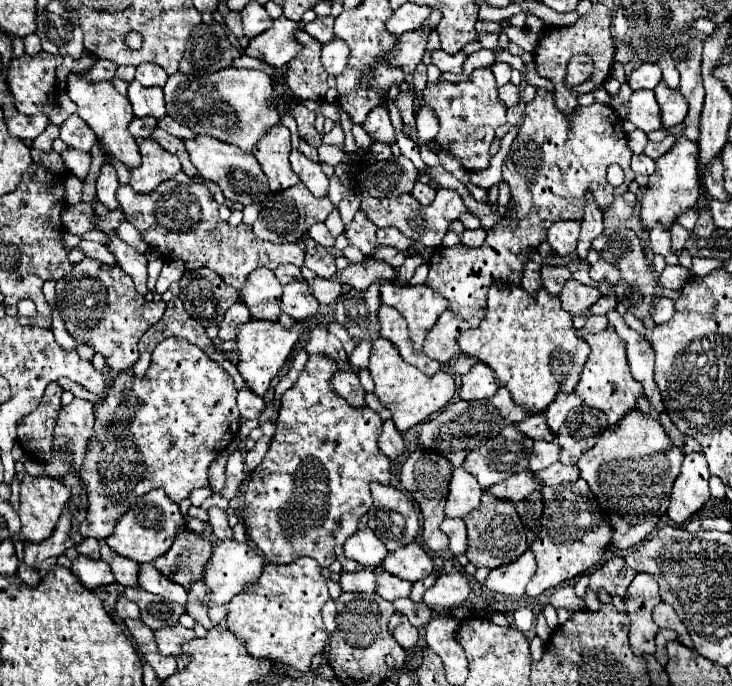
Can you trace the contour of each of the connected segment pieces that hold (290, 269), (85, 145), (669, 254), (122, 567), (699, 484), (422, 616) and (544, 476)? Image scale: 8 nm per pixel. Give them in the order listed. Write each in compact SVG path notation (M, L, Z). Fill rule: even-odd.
M285 265L285 267L277 267L275 269L275 277L287 285L291 281L299 281L301 279L301 269L299 267L293 267L293 265Z
M71 115L63 125L61 125L61 135L59 135L71 149L79 151L91 151L91 147L97 141L97 135L89 129L89 125L79 117Z
M653 227L649 231L649 245L651 245L653 253L665 257L667 265L677 265L677 255L671 249L671 235L669 235L669 231L665 231L661 227Z
M99 541L99 547L101 547L101 559L111 565L115 581L123 587L137 587L137 567L139 565L133 563L131 559L125 559L113 553L105 541Z
M689 453L683 459L681 473L675 479L667 515L677 525L687 523L709 503L709 469L703 453Z
M395 599L393 601L397 613L403 613L407 616L410 623L414 627L425 625L431 619L431 609L422 601L420 603L413 603L411 599Z
M559 461L553 463L551 467L541 469L541 471L535 473L535 479L537 479L541 485L559 485L559 483L569 483L569 481L575 481L577 477L579 477L577 467L565 467L565 465L561 465Z

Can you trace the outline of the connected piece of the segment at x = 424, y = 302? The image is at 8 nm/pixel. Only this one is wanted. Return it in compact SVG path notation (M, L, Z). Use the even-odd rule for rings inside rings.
M385 281L381 283L379 291L381 291L381 301L397 309L405 317L413 347L415 351L421 351L427 331L447 309L447 299L427 285L411 287L411 285L395 285Z

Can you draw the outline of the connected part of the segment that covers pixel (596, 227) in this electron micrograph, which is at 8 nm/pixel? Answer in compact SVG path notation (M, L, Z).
M587 195L587 203L585 203L585 217L581 223L581 233L579 233L579 241L577 241L577 259L585 261L589 249L591 249L591 241L595 237L599 237L603 233L603 211L593 203L593 195Z

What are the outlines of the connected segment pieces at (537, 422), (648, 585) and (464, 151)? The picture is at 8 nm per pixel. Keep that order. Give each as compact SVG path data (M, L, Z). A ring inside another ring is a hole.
M545 415L525 417L521 423L515 423L515 427L517 427L517 431L521 431L521 435L529 435L529 439L533 439L533 441L539 441L539 439L555 441L555 437L549 433L549 427L545 423Z
M649 573L635 575L633 583L625 595L625 609L631 619L629 625L629 643L635 655L655 653L655 633L657 625L651 619L653 607L661 601L659 599L659 585Z
M481 67L481 69L475 69L467 81L461 81L461 83L448 83L437 81L435 85L433 83L427 83L423 95L421 95L421 107L429 107L435 111L437 119L439 119L439 133L435 137L435 143L453 153L459 163L469 171L483 171L489 167L489 161L491 161L491 155L489 155L489 145L495 137L495 129L503 123L507 123L505 119L505 103L501 103L499 95L497 95L497 83L495 83L495 77L491 73L489 67Z

